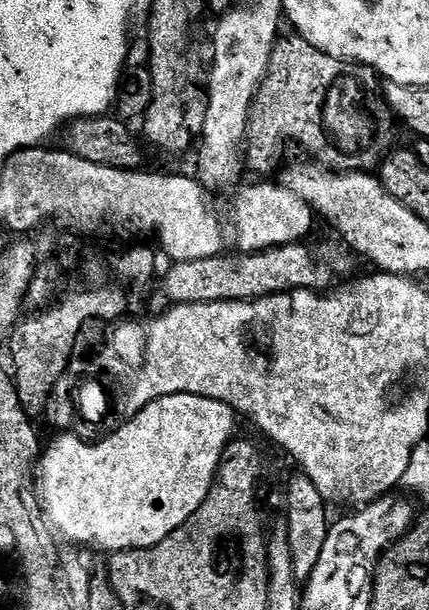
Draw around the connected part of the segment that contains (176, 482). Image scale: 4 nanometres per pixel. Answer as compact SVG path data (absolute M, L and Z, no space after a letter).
M175 394L154 400L148 407L142 408L132 418L127 419L117 430L97 441L87 442L73 432L60 432L60 435L49 446L47 443L43 447L38 459L38 477L34 482L35 489L38 491L38 501L47 521L57 531L60 529L72 541L69 543L85 542L88 546L96 545L100 550L112 550L111 552L144 550L147 546L166 540L166 536L170 536L179 526L186 524L186 520L190 520L190 516L194 516L194 512L198 512L198 508L206 500L213 482L216 481L216 473L220 470L220 464L224 461L224 451L228 449L229 442L233 441L235 434L232 433L236 430L236 421L238 421L236 411L227 406L225 402L219 402L201 394Z

